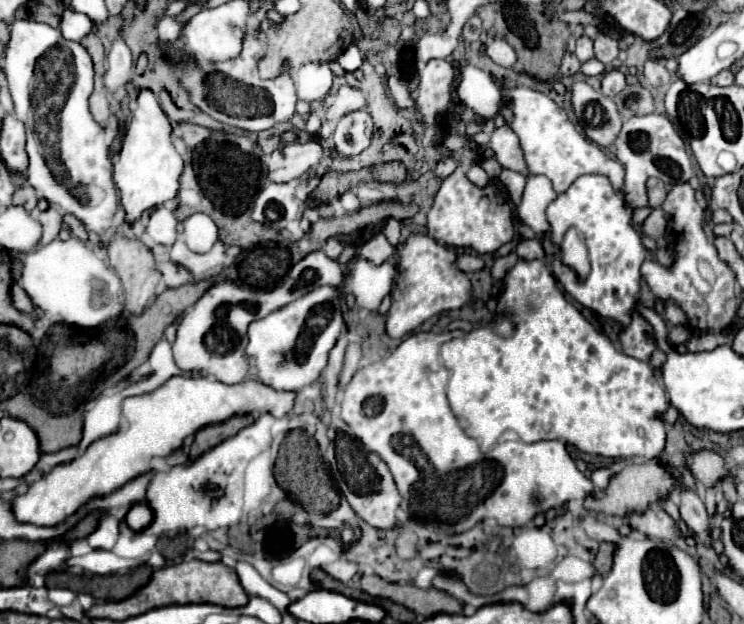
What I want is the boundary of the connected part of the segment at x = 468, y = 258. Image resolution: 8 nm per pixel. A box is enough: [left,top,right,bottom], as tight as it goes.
[457,253,485,273]

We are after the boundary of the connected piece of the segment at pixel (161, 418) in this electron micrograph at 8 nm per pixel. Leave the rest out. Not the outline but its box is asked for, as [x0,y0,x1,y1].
[13,377,295,525]

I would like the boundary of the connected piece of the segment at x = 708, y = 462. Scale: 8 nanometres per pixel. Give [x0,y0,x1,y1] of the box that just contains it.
[691,451,727,487]

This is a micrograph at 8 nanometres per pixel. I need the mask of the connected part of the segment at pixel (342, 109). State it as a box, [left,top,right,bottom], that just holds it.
[325,85,367,121]

